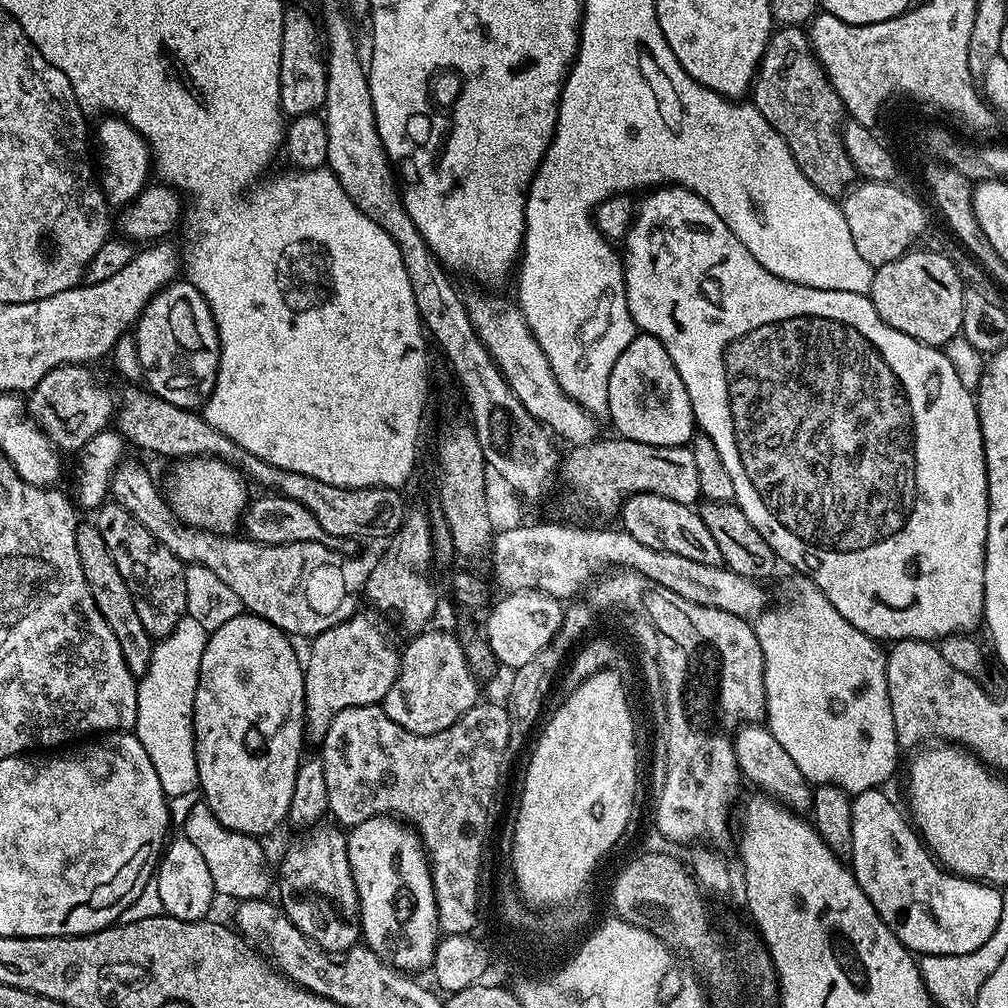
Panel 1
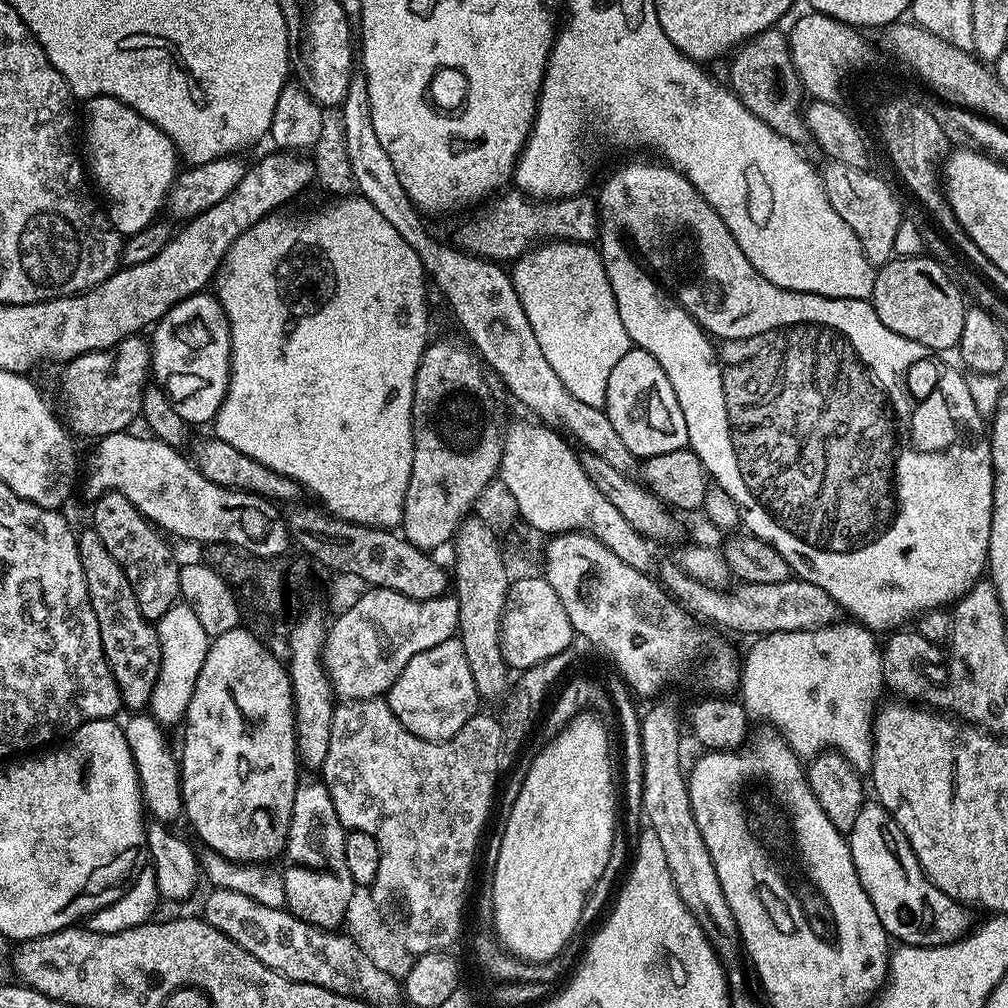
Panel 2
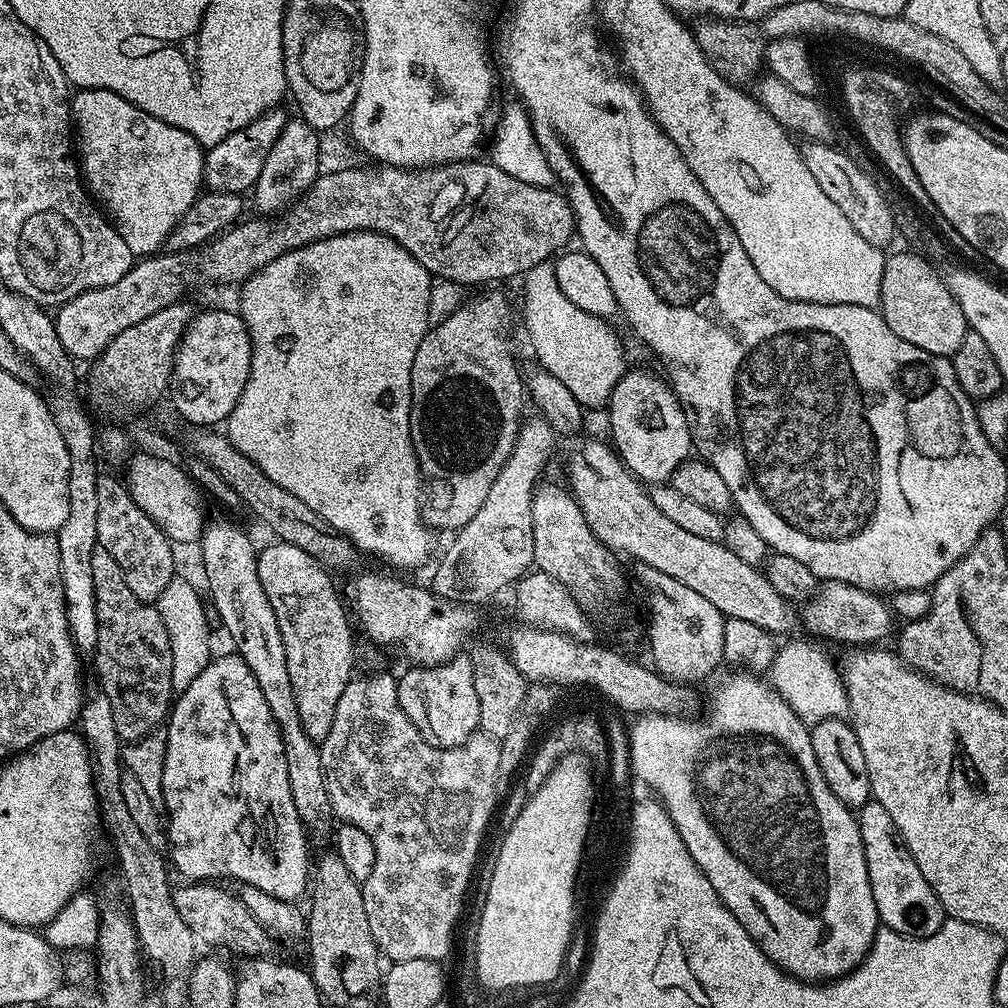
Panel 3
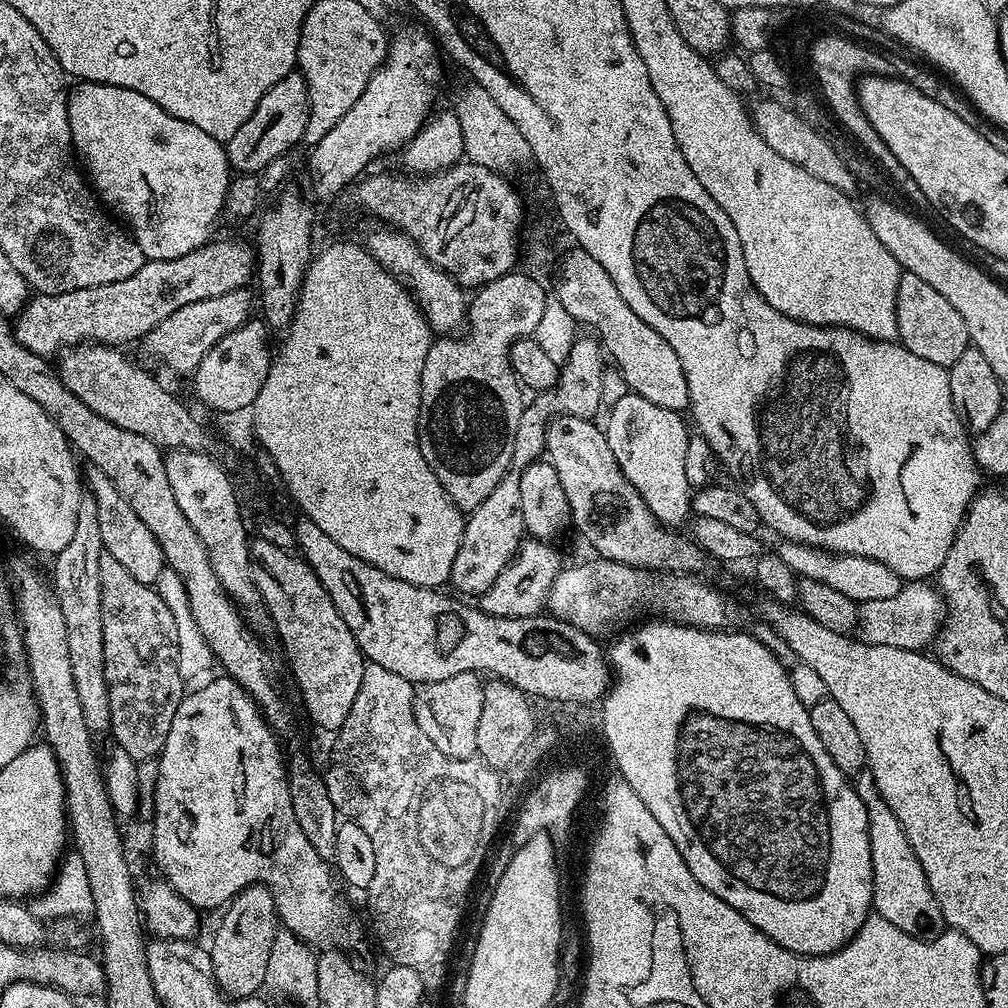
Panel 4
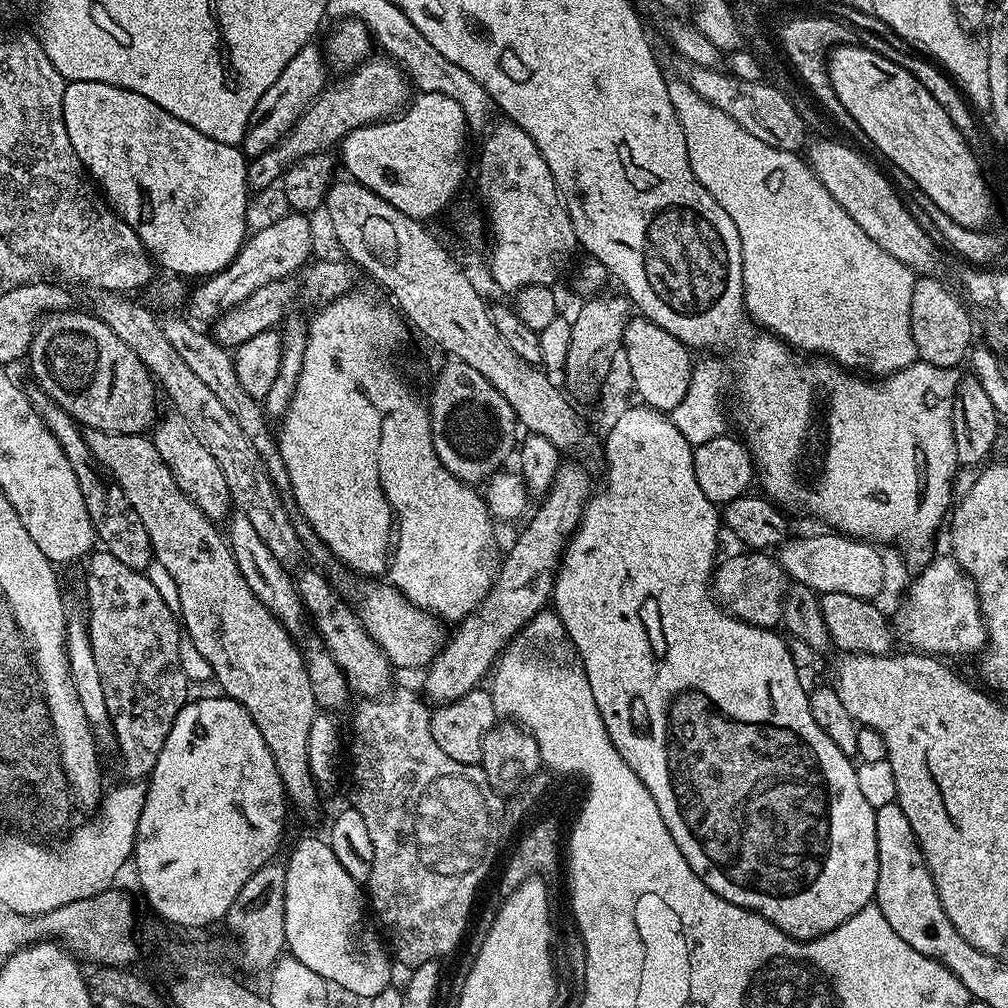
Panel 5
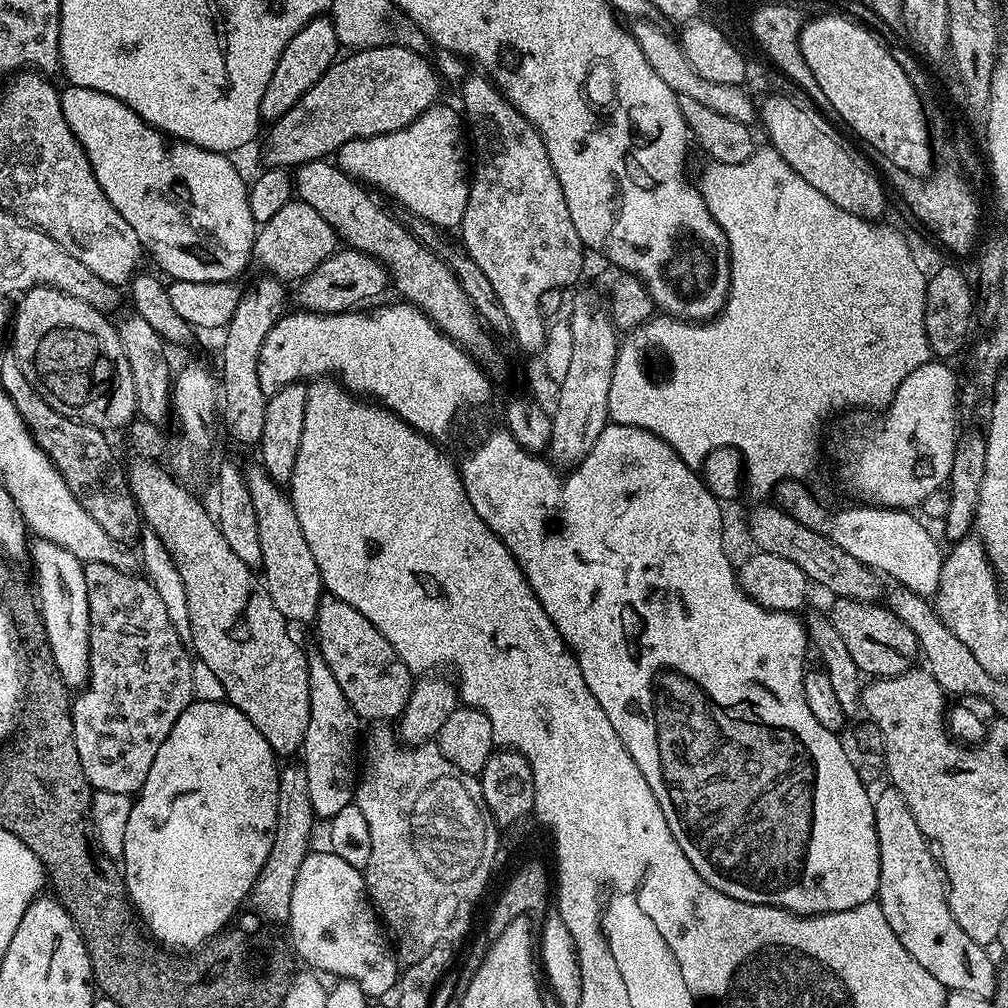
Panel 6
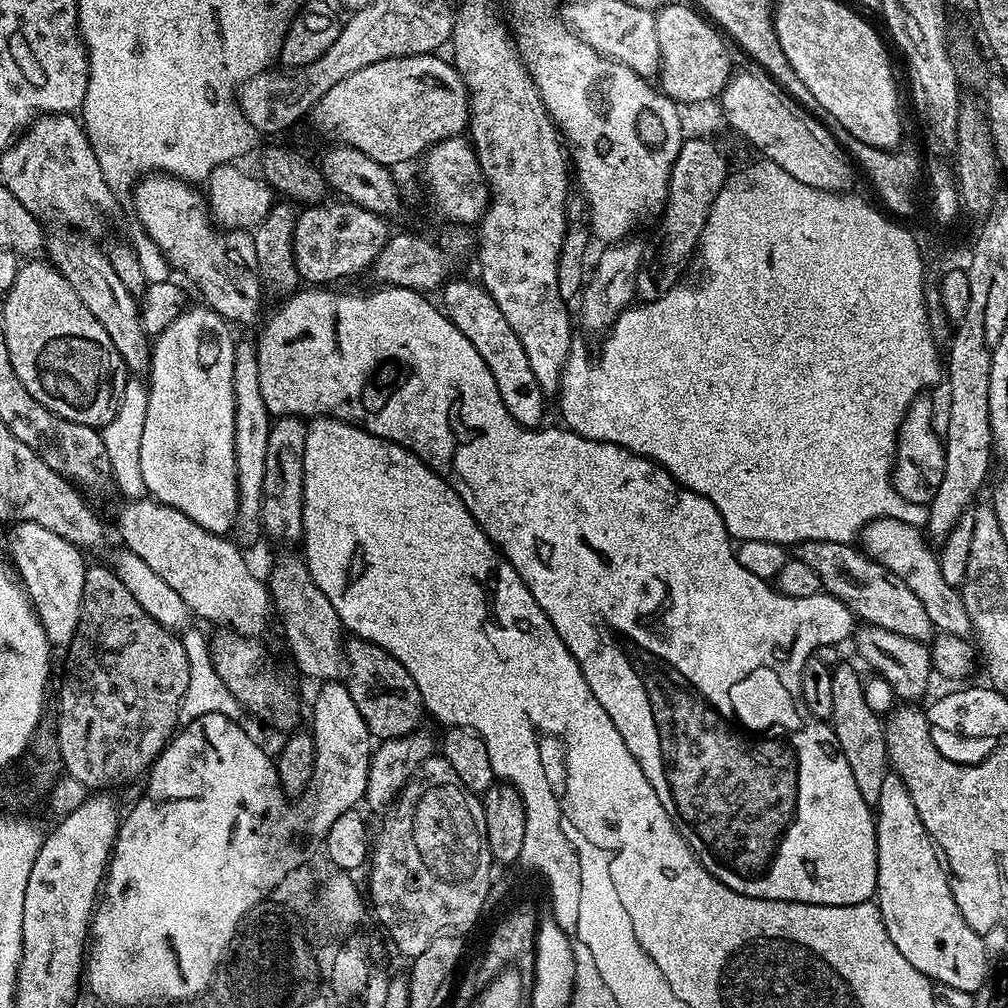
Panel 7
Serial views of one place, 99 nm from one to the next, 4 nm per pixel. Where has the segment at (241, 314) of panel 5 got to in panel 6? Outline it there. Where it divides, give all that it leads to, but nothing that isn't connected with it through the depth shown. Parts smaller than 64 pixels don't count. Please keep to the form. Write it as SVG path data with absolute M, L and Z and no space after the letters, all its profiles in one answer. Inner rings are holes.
M344 246L336 251L330 258L326 258L326 262L322 262L322 266L318 266L307 278L299 281L299 307L305 312L350 312L367 305L364 304L367 300L372 300L375 296L382 295L384 287L389 287L389 284L390 277L388 270L379 260L375 260L370 254L360 252L356 248Z

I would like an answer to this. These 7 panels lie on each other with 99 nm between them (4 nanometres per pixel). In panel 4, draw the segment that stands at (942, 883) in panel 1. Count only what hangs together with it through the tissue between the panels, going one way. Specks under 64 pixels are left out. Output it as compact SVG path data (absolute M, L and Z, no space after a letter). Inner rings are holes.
M868 786L868 789L863 789L862 795L864 797L864 805L868 807L868 833L870 834L870 858L872 859L872 906L875 915L886 918L886 922L894 922L894 926L898 926L898 930L902 930L906 934L917 936L920 940L932 940L935 936L938 936L941 932L945 931L946 925L942 910L938 906L938 902L934 898L934 894L926 882L926 874L922 870L922 862L918 862L918 858L910 846L910 842L902 830L902 822L898 822L898 818L894 814L894 810L890 810L890 806L886 806L886 802L882 799L882 797L880 797L880 794L876 791L875 787Z

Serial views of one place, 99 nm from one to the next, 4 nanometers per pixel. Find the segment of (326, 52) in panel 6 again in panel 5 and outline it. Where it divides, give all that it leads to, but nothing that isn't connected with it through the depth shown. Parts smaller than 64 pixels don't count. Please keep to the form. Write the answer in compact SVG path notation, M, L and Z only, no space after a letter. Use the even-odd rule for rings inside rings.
M305 42L296 49L293 56L288 57L286 66L270 82L270 90L258 98L258 106L254 106L254 114L250 114L250 122L246 126L246 134L242 141L245 157L255 158L270 150L298 122L300 115L312 105L313 100L324 91L325 61L322 59L322 48L319 43Z

